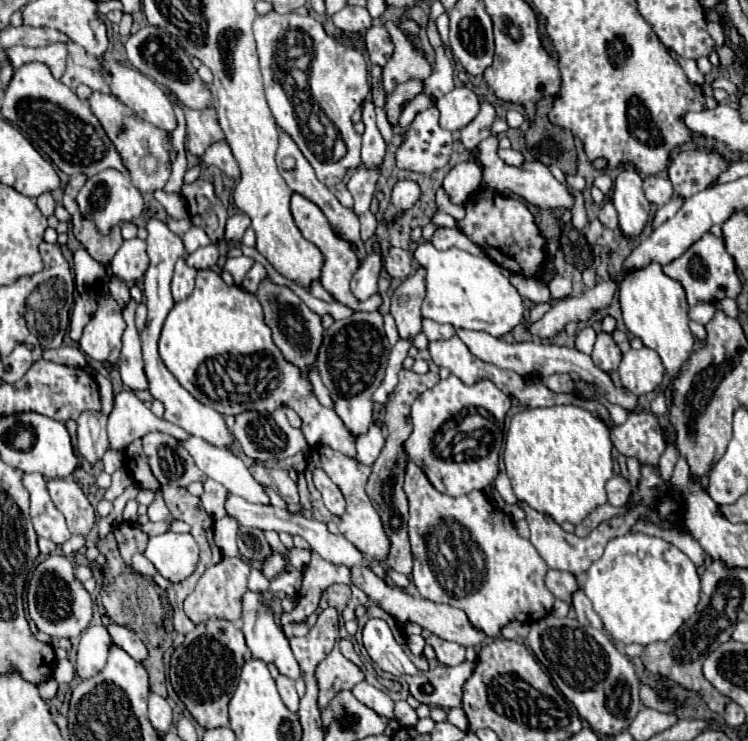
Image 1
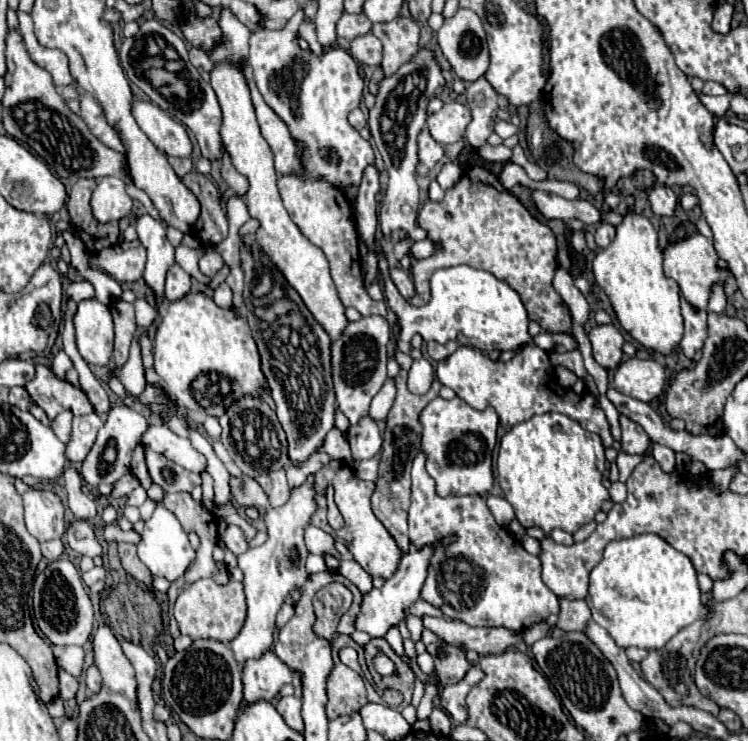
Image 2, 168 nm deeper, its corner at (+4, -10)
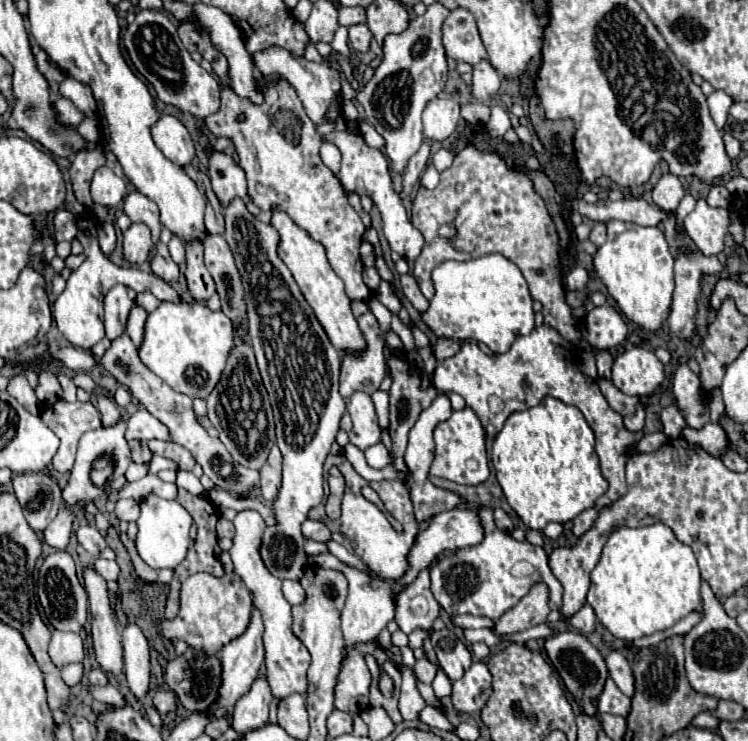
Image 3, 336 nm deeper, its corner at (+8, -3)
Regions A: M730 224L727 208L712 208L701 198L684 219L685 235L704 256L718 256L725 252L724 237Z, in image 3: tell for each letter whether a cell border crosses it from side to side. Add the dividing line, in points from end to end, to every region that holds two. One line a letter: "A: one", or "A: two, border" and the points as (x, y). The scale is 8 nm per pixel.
A: one

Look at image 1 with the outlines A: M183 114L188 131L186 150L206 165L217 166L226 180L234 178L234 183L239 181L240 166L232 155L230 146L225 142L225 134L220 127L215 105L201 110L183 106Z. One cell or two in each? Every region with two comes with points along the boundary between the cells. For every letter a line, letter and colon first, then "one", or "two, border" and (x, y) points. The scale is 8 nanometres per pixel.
A: two, border (224, 141), (216, 141), (202, 155), (201, 160)

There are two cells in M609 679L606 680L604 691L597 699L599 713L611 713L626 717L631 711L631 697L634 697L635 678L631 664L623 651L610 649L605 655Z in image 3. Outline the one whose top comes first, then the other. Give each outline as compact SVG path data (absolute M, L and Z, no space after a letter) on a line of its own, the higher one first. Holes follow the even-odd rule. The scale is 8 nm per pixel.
M617 648L610 649L609 653L605 655L605 660L611 681L614 681L616 687L626 697L634 697L635 678L631 667L632 662L629 662L623 651Z
M611 678L606 680L604 691L597 699L599 713L611 713L626 717L631 711L631 698L626 697Z

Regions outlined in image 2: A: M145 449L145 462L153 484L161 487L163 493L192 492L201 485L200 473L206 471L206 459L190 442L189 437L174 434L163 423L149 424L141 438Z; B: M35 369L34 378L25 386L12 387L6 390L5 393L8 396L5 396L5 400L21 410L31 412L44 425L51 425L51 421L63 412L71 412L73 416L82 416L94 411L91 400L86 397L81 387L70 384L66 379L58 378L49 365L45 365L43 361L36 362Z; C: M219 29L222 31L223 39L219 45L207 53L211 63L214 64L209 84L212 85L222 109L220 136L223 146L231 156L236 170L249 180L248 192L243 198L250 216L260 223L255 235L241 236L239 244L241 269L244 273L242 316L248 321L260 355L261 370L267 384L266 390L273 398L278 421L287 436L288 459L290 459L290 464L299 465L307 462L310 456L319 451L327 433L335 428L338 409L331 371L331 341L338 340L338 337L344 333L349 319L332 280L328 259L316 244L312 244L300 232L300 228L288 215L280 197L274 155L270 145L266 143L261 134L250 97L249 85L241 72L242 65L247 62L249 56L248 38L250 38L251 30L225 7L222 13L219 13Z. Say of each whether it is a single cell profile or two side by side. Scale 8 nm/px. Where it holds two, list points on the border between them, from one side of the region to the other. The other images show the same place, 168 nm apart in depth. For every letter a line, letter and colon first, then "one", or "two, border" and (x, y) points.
A: two, border (145, 449), (158, 451), (187, 470), (199, 474)
B: two, border (25, 386), (30, 398), (43, 410), (50, 421)
C: two, border (255, 235), (254, 237), (261, 249), (287, 283), (298, 294), (313, 318), (331, 340)

